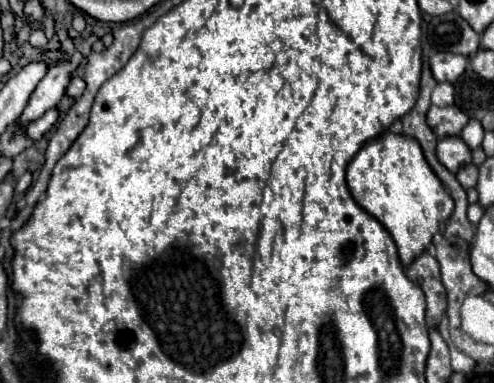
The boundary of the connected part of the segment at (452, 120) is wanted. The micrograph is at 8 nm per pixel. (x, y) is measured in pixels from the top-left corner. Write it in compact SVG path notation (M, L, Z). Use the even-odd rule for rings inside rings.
M431 106L427 112L427 124L439 138L459 136L469 118L457 106Z

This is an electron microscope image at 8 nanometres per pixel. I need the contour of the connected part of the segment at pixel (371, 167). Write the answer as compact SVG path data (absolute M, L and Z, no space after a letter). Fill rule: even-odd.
M389 130L361 146L361 150L355 154L351 164L347 166L347 186L349 186L355 202L365 212L369 212L375 220L379 220L385 226L385 230L391 234L391 238L397 244L403 266L409 266L421 252L425 252L425 248L431 244L433 236L439 232L441 222L445 222L453 212L453 198L447 194L441 180L429 168L425 156L421 152L421 144L417 144L417 140L413 140L411 136L393 134Z

